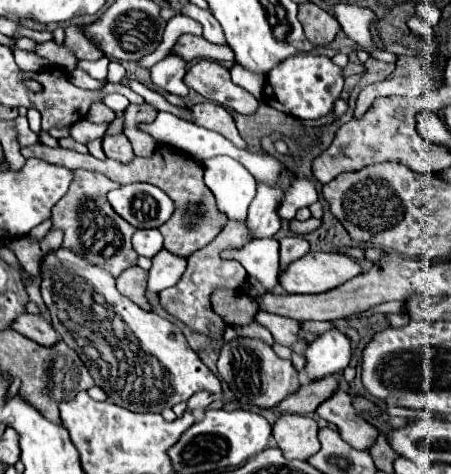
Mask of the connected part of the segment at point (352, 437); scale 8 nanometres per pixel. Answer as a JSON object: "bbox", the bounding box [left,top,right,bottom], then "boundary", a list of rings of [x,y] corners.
{"bbox":[316,390,378,448],"boundary":[[[336,390],[328,400],[324,400],[316,408],[316,414],[334,424],[354,448],[370,448],[378,436],[376,428],[370,422],[356,416],[350,396],[342,390]]]}

